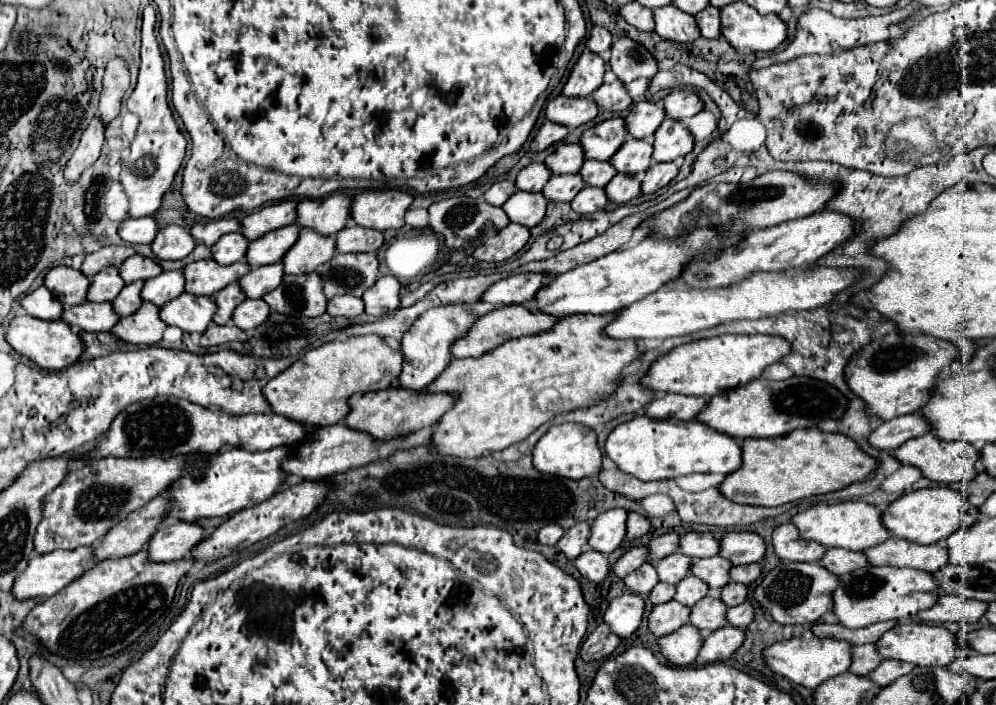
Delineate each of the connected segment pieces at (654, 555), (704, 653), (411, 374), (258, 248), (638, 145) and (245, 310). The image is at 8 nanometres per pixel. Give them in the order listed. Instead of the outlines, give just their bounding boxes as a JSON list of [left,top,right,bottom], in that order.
[[646,533,678,565],[696,625,744,665],[400,305,476,389],[246,225,300,267],[610,137,652,175],[232,299,270,331]]

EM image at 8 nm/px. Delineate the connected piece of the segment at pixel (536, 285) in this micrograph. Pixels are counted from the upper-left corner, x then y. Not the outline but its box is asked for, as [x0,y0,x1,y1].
[482,273,550,305]

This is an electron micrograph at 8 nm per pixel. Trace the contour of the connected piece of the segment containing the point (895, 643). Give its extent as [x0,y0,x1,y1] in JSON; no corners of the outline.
[876,623,958,667]

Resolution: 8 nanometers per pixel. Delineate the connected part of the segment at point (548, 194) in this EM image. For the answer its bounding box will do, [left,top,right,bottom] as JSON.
[542,175,584,203]

